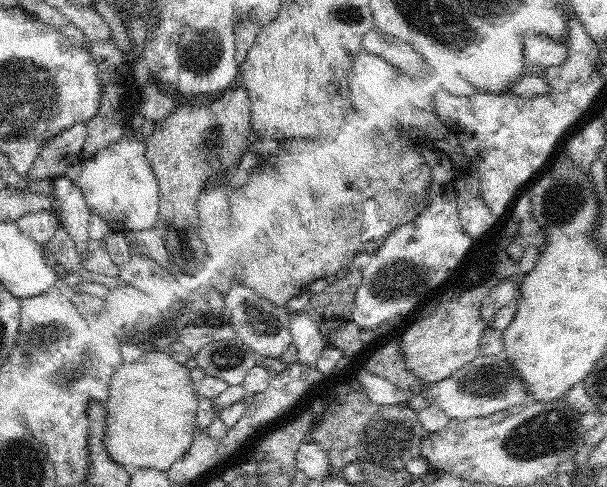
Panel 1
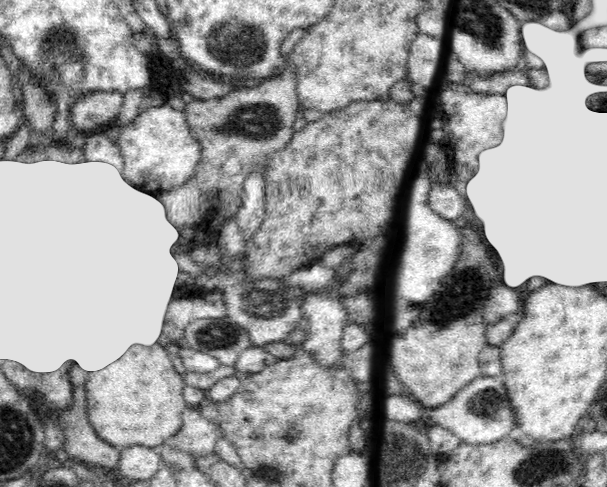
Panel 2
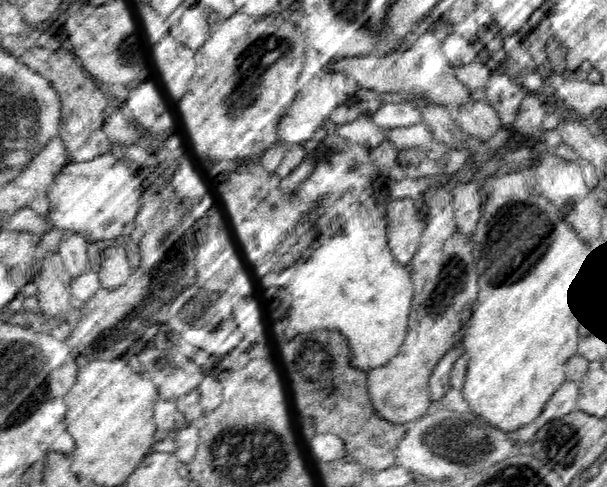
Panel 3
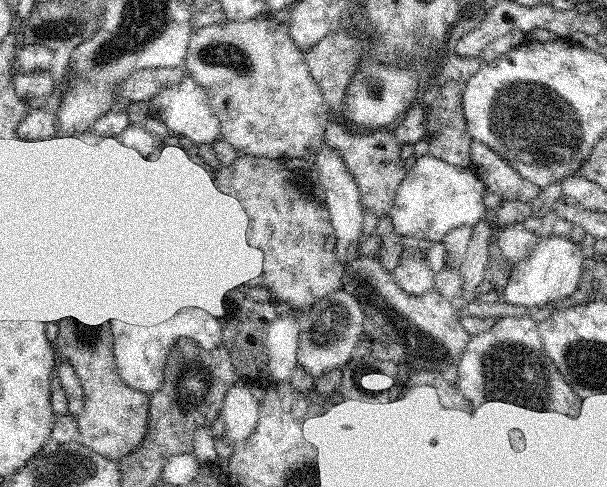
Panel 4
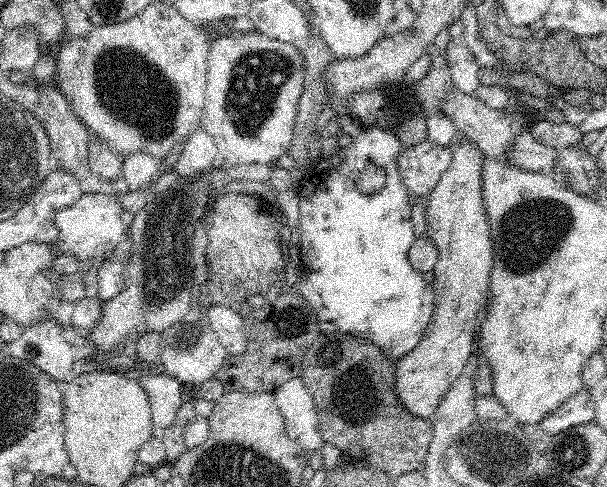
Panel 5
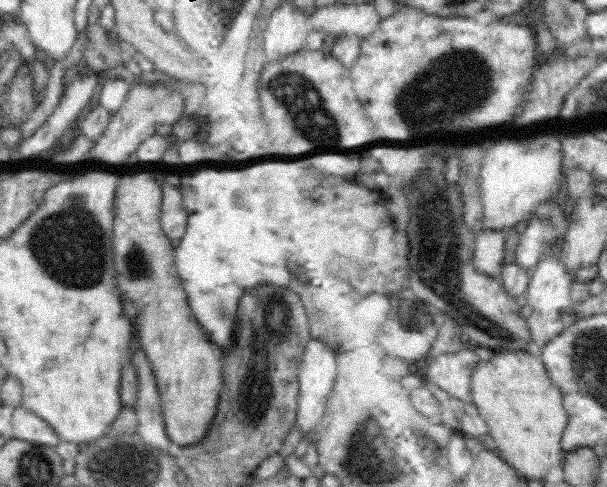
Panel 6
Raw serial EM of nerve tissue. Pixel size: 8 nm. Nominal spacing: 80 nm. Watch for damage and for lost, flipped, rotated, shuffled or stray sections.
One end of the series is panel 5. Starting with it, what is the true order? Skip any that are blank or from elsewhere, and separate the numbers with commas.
5, 6, 3, 4, 1, 2

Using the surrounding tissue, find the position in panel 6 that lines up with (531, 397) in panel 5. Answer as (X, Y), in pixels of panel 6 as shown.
(76, 413)

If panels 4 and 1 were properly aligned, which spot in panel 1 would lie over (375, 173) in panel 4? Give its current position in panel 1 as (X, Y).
(182, 158)

